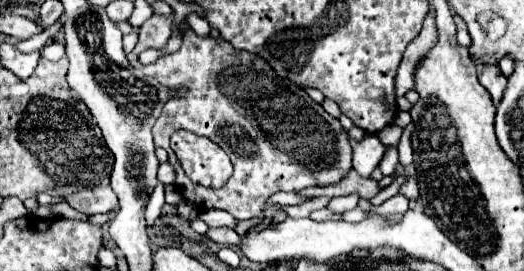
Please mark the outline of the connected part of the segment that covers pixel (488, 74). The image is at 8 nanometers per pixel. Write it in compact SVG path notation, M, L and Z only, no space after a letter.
M481 64L479 66L479 82L489 90L489 94L493 96L493 102L497 104L507 86L507 78L503 76L501 68L497 64Z

